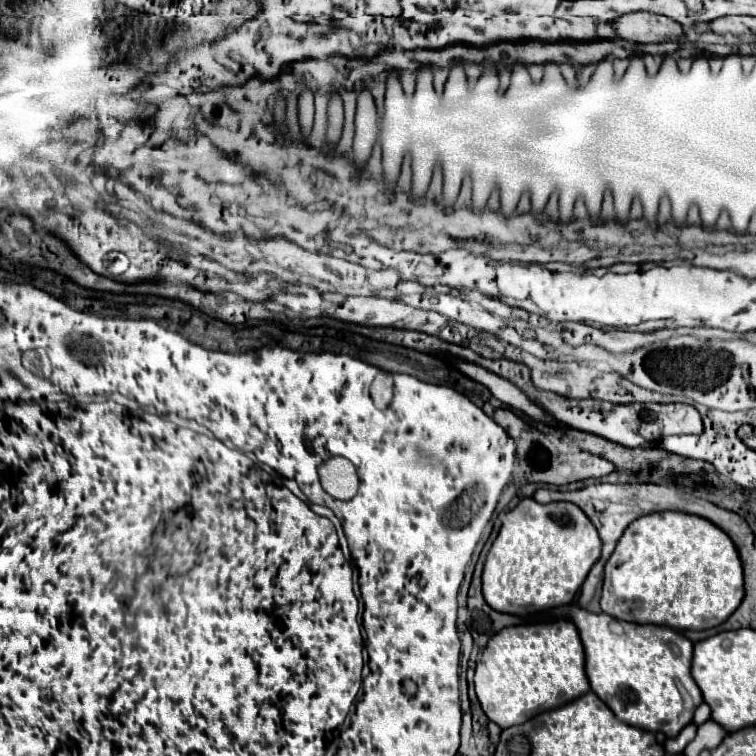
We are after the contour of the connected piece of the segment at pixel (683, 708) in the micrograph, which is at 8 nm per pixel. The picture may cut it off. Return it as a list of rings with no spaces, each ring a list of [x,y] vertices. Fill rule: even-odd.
[[[574,605],[554,609],[552,615],[568,615],[578,627],[586,651],[590,687],[620,721],[644,731],[660,731],[666,737],[676,737],[692,723],[694,711],[702,703],[702,693],[690,677],[692,641],[688,637],[668,627],[626,623]]]

